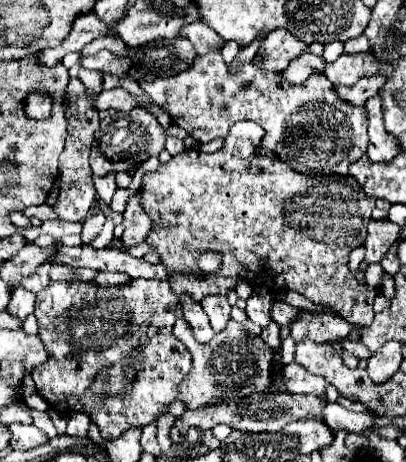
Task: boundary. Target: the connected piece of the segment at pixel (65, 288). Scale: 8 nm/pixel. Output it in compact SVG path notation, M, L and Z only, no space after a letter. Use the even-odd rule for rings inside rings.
M134 279L116 287L100 287L94 281L52 283L38 295L34 309L40 325L38 337L48 353L48 359L32 369L38 393L60 413L88 413L98 423L104 439L116 439L130 427L150 423L160 415L164 403L178 399L178 387L192 369L190 351L172 335L176 303L178 299L168 283L156 279ZM130 355L142 363L132 389L118 397L96 395L92 383L100 367L112 363L114 357ZM92 361L96 361L96 369Z

